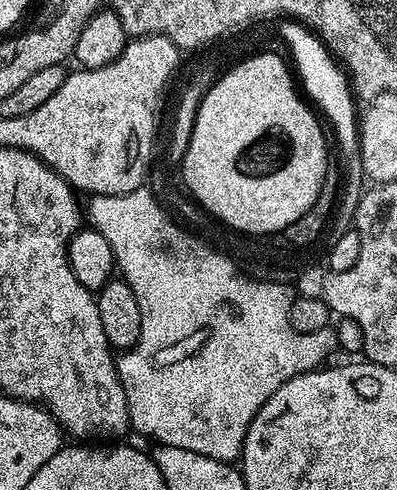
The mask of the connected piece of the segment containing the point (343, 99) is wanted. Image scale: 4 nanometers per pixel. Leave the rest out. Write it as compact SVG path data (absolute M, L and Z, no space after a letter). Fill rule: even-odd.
M286 20L281 24L283 25L282 34L286 37L291 52L294 53L293 65L296 67L297 77L304 90L304 85L306 85L305 93L307 95L310 93L314 97L313 105L323 115L326 113L330 117L330 122L334 125L335 132L338 133L338 142L342 145L343 152L348 157L357 159L360 154L360 126L356 121L356 110L354 114L355 99L352 97L352 86L347 75L340 69L339 63L335 61L330 51L305 26L293 20ZM296 65L298 65L298 70Z

